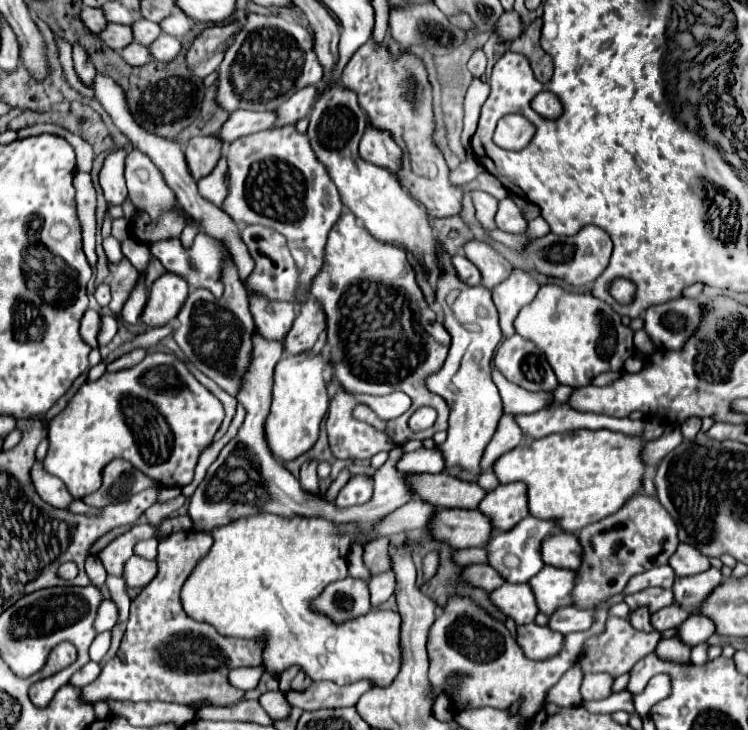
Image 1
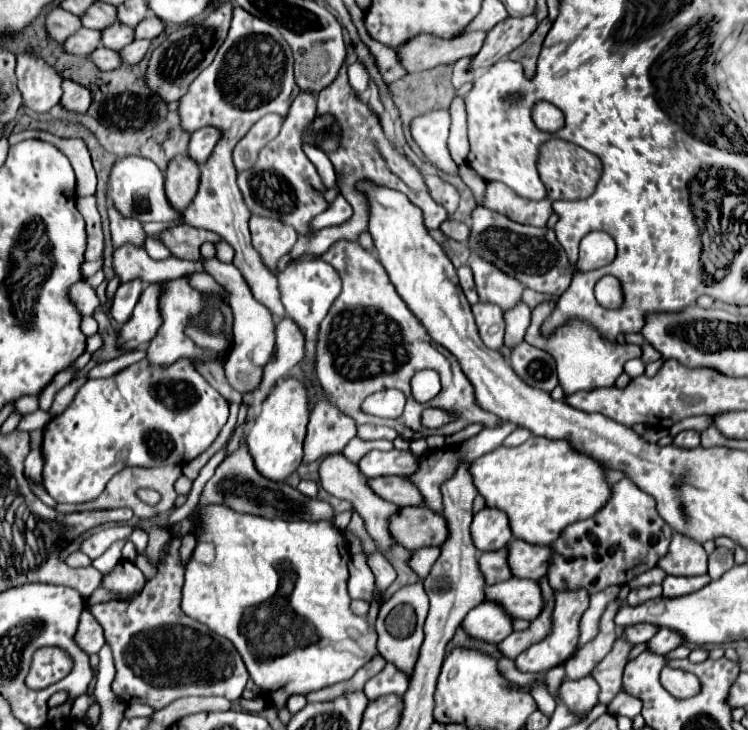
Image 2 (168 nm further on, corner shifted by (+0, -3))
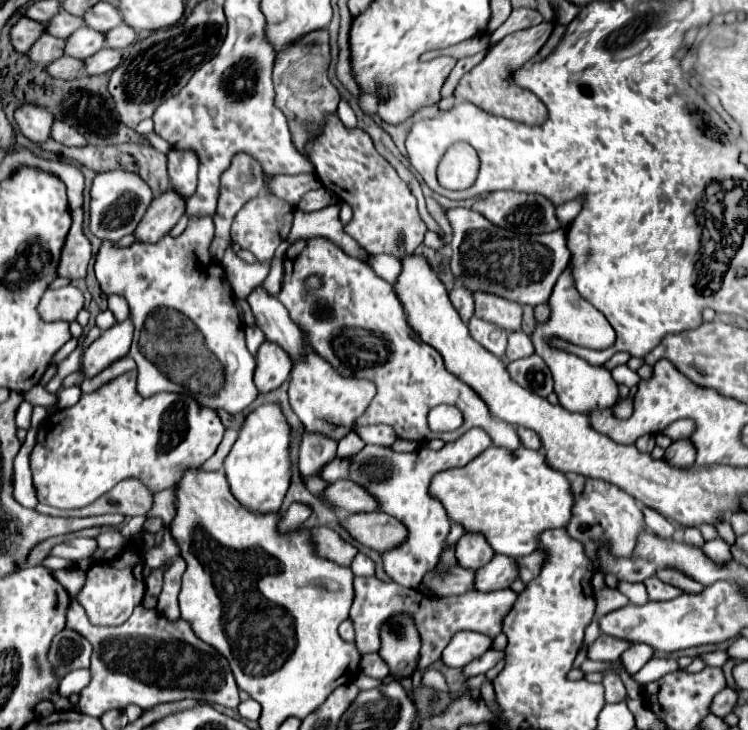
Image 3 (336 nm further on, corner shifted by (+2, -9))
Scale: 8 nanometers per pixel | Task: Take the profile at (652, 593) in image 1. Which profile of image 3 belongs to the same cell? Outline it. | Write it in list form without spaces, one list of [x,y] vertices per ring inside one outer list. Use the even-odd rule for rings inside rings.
[[[620,581],[620,587],[618,587],[628,599],[630,603],[634,605],[646,605],[650,599],[646,595],[646,587],[644,583],[628,583],[628,581]]]

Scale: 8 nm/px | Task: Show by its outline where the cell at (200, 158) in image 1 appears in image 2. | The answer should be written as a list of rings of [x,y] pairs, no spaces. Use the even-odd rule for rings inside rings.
[[[186,155],[172,159],[164,173],[164,189],[172,209],[176,211],[186,209],[196,195],[198,183],[200,183],[198,165],[192,165],[192,161],[186,159]]]

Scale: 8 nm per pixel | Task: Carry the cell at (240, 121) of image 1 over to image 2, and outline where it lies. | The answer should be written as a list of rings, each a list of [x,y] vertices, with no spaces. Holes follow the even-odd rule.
[[[202,127],[194,133],[190,133],[190,141],[188,141],[188,149],[186,149],[186,155],[196,161],[198,165],[206,163],[216,141],[220,139],[220,133],[214,129],[214,127]]]

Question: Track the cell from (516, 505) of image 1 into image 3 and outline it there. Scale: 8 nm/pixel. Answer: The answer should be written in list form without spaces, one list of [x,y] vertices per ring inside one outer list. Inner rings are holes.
[[[464,533],[462,539],[456,543],[456,559],[460,567],[466,569],[480,569],[494,557],[490,551],[490,543],[486,543],[484,535],[478,533]]]

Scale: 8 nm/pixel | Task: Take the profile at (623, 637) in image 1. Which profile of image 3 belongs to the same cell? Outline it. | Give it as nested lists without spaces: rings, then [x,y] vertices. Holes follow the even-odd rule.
[[[604,671],[602,685],[604,685],[604,691],[606,691],[606,695],[604,695],[606,703],[620,703],[620,701],[626,699],[626,687],[614,671]]]

